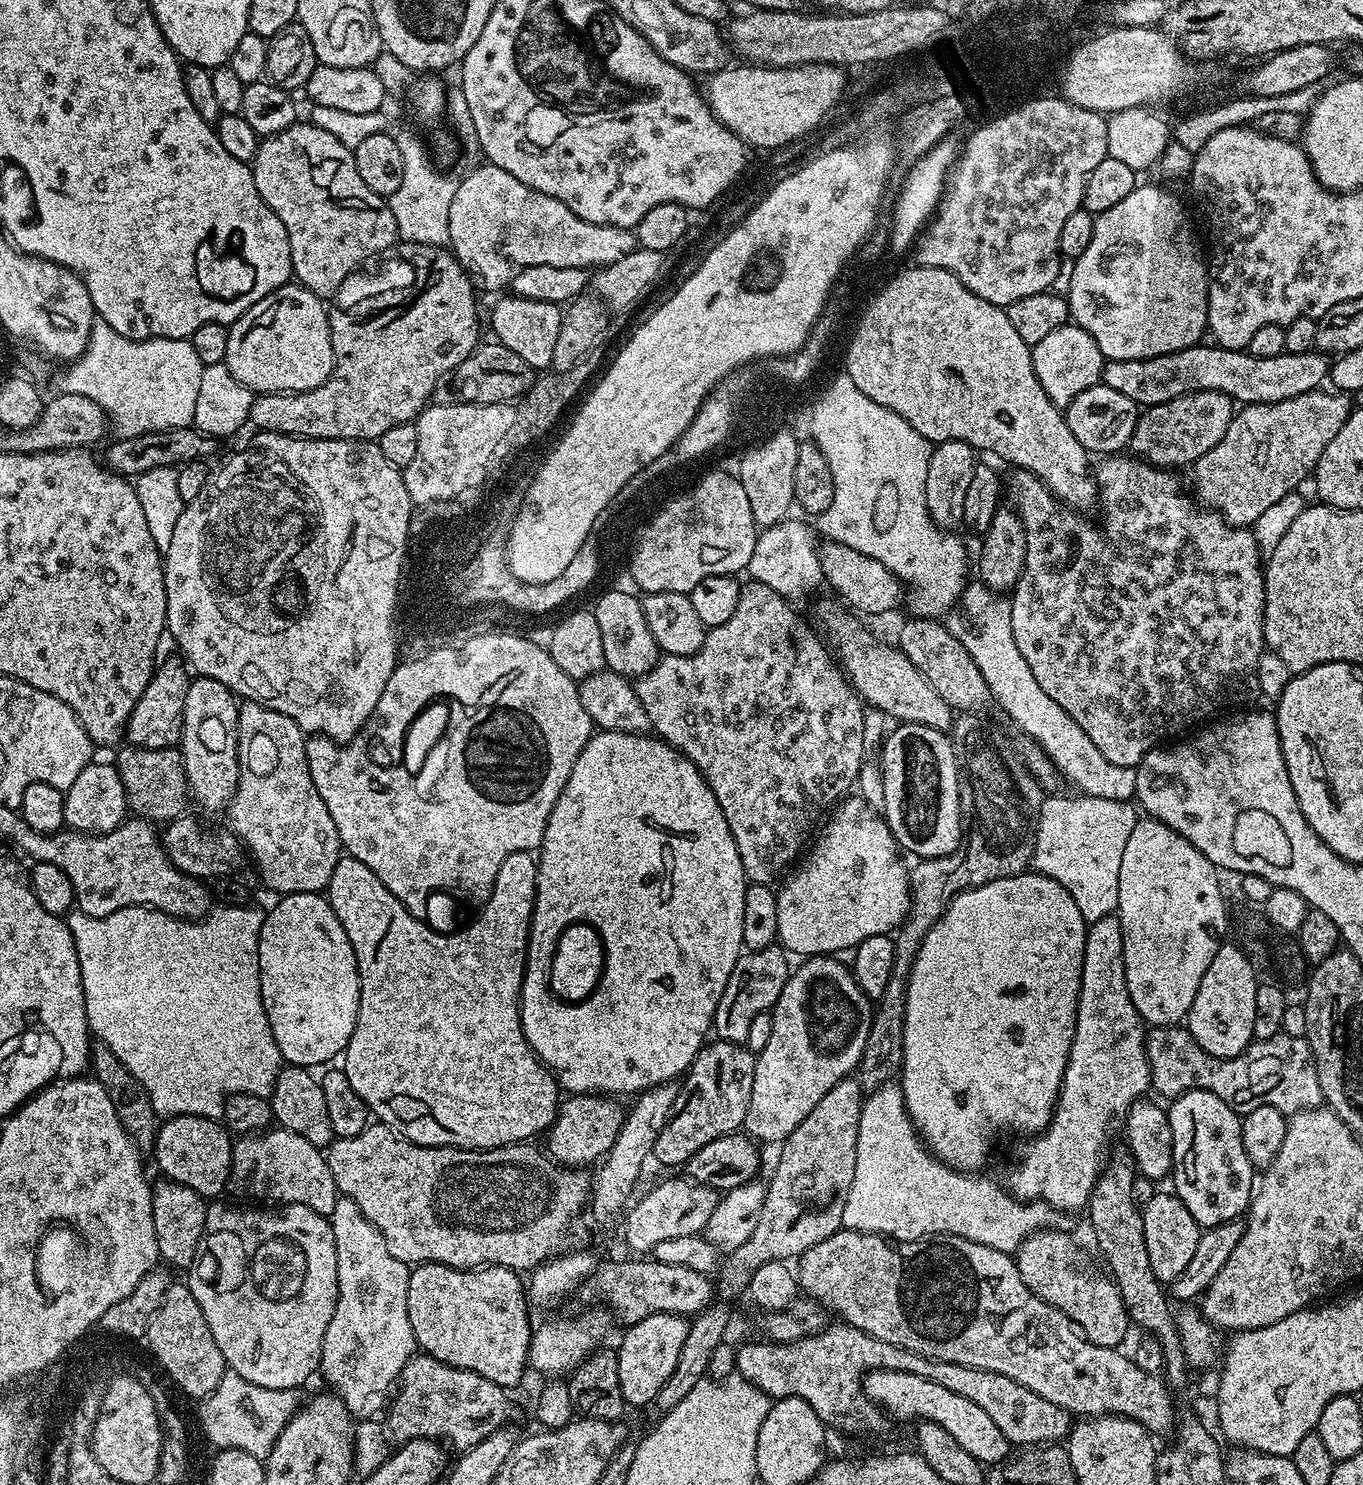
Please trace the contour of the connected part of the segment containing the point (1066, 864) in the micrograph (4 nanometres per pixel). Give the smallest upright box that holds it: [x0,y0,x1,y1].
[1031,794,1138,923]

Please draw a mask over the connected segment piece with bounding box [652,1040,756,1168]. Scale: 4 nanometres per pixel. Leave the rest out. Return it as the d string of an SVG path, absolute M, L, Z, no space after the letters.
M725 1040L705 1043L696 1055L696 1060L688 1069L682 1080L682 1088L687 1095L682 1103L669 1116L666 1126L662 1126L662 1134L658 1134L658 1142L654 1142L652 1156L660 1164L668 1168L687 1165L688 1160L702 1146L714 1142L723 1136L731 1136L743 1125L746 1110L750 1106L750 1094L754 1090L754 1070L756 1069L756 1056L744 1044L731 1044Z

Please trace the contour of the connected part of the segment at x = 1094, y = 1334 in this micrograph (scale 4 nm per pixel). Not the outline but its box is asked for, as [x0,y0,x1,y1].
[1014,1229,1132,1349]

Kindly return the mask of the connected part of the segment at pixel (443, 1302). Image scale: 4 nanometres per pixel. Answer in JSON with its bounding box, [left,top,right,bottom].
[406,1264,534,1390]

